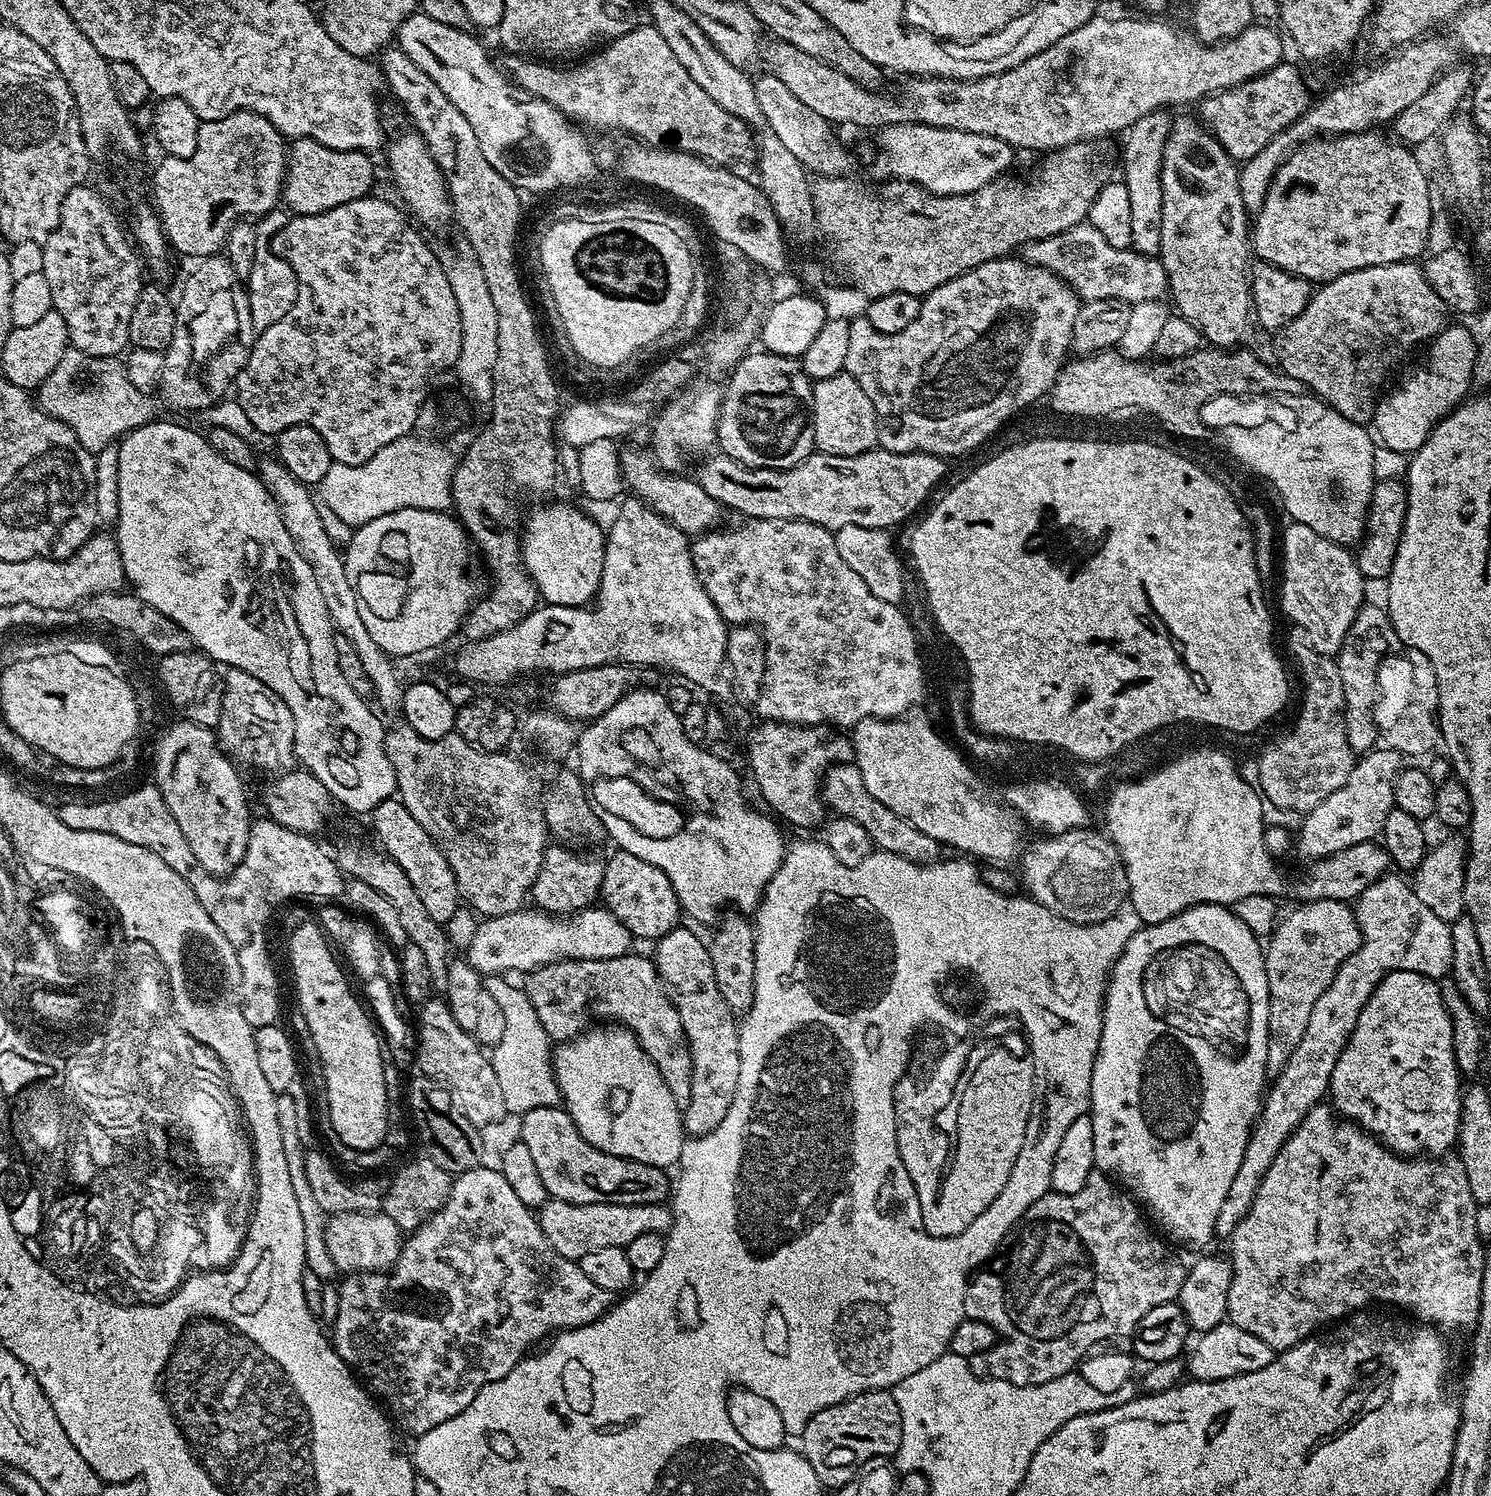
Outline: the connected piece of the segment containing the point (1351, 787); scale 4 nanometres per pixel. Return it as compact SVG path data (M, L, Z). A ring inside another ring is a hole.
M1383 746L1363 753L1350 770L1350 778L1346 778L1330 798L1318 802L1318 806L1311 808L1303 817L1294 844L1295 851L1300 851L1305 861L1311 862L1323 860L1358 842L1376 840L1384 831L1386 814L1390 814L1395 805L1395 782L1402 769L1400 760L1401 753Z

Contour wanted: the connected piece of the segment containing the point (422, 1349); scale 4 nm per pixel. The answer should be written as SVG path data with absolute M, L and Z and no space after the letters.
M487 1166L471 1168L459 1173L453 1179L452 1189L445 1204L428 1217L424 1224L407 1233L406 1239L401 1243L398 1258L391 1268L382 1272L348 1274L341 1280L344 1281L341 1282L340 1293L336 1296L336 1317L332 1320L332 1332L330 1328L332 1346L348 1363L348 1367L352 1369L353 1373L362 1378L363 1383L383 1401L391 1419L398 1425L399 1431L401 1433L409 1432L409 1437L412 1438L426 1434L430 1430L434 1430L434 1426L462 1414L462 1410L466 1410L466 1406L470 1406L470 1402L474 1402L474 1398L478 1394L478 1390L482 1390L482 1386L486 1386L490 1382L498 1382L498 1378L506 1378L506 1374L510 1374L510 1370L514 1370L516 1363L524 1359L526 1353L531 1349L528 1348L531 1344L538 1343L543 1336L551 1337L553 1334L559 1333L565 1326L575 1325L585 1318L603 1316L614 1303L613 1293L602 1290L602 1286L594 1286L594 1282L590 1282L590 1278L586 1278L586 1274L582 1274L577 1261L560 1256L558 1250L554 1250L554 1246L550 1246L548 1236L542 1230L537 1213L518 1199L518 1194L514 1194L510 1182L506 1182L506 1178L499 1170L495 1167L487 1168Z

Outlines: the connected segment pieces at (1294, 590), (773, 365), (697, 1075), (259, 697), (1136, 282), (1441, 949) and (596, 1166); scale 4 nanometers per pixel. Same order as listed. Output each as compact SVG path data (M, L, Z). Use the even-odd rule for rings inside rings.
M1295 522L1289 523L1289 528L1282 532L1282 576L1284 572L1284 581L1280 584L1280 604L1284 607L1286 615L1292 619L1291 623L1297 628L1301 628L1304 633L1308 635L1308 642L1311 644L1314 650L1318 650L1322 654L1335 657L1340 651L1340 647L1344 644L1344 639L1348 636L1350 626L1354 622L1354 618L1358 614L1358 610L1363 608L1366 603L1366 597L1364 597L1364 587L1366 587L1366 581L1362 573L1358 570L1356 565L1356 557L1351 551L1343 544L1335 544L1332 540L1322 538L1322 534L1314 534L1314 530L1310 530L1310 526L1305 524L1298 524Z
M752 350L737 361L728 378L728 389L725 387L722 392L720 417L716 427L718 448L723 455L747 468L789 468L812 455L814 445L810 405L813 381L805 374L799 359Z
M677 926L655 941L654 959L660 979L670 989L690 1046L694 1074L690 1078L690 1106L682 1110L682 1115L685 1133L695 1138L714 1130L714 1126L726 1118L730 1102L734 1102L740 1073L740 1025L737 1013L732 1012L730 1006L726 1006L726 998L722 998L707 943L684 927Z
M229 668L223 677L222 714L214 729L220 749L240 766L249 764L275 774L289 771L297 763L294 714L290 714L290 706L286 706L270 686L258 682L254 674L246 674L246 670Z
M1087 222L1075 224L1062 234L1025 244L1022 256L1027 263L1037 264L1065 280L1084 302L1124 300L1131 306L1147 300L1160 300L1168 292L1168 273L1157 257L1143 256L1131 248L1110 246L1102 233Z
M1385 874L1379 880L1362 890L1354 901L1356 921L1360 927L1360 945L1342 966L1338 974L1322 990L1314 1010L1310 1010L1310 1023L1306 1026L1290 1062L1271 1081L1260 1105L1260 1114L1252 1126L1252 1133L1246 1142L1246 1154L1242 1154L1242 1166L1230 1182L1230 1194L1218 1210L1216 1236L1231 1237L1232 1232L1248 1213L1258 1186L1270 1168L1278 1150L1290 1138L1290 1134L1302 1122L1305 1114L1325 1099L1334 1062L1342 1054L1362 1006L1374 994L1374 990L1392 972L1417 972L1439 981L1451 970L1451 930L1449 921L1438 918L1434 910L1428 909L1418 894L1414 894L1411 883L1403 875Z
M560 1106L550 1107L536 1107L536 1109L530 1109L525 1113L520 1122L522 1126L520 1128L520 1140L521 1143L529 1147L530 1154L533 1155L533 1161L537 1165L538 1174L541 1175L542 1182L546 1185L546 1190L551 1199L560 1200L562 1202L574 1202L575 1204L621 1204L622 1206L634 1206L635 1204L664 1204L670 1196L670 1176L665 1169L658 1166L650 1166L646 1162L634 1162L633 1160L627 1160L621 1156L615 1156L614 1154L606 1154L602 1150L598 1150L594 1146L590 1146L590 1142L586 1142L586 1138L582 1138L582 1134L578 1134L576 1124L570 1118L570 1114L567 1109Z

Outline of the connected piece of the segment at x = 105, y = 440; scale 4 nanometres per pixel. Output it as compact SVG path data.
M71 346L62 354L62 362L54 366L50 378L46 378L38 389L38 403L43 412L70 426L78 442L93 454L101 452L107 444L116 444L138 426L157 419L157 401L152 399L149 393L137 390L130 378L126 378L123 359L91 357Z

